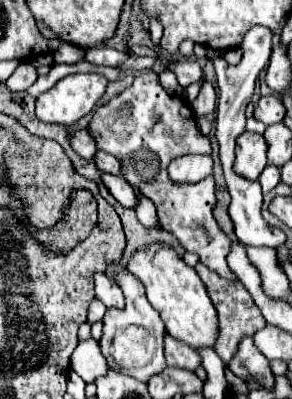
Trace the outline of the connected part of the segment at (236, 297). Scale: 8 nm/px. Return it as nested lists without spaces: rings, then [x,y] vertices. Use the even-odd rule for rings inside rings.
[[[196,264],[196,272],[198,276],[202,278],[204,286],[208,288],[208,294],[210,294],[210,300],[218,312],[218,340],[214,344],[214,350],[216,354],[224,360],[224,362],[230,362],[230,358],[234,356],[240,340],[244,336],[252,336],[258,328],[264,328],[266,320],[264,316],[258,312],[250,292],[244,288],[244,284],[238,280],[238,282],[230,282],[222,276],[218,276],[216,272],[212,272],[210,268],[206,268],[204,264]]]

